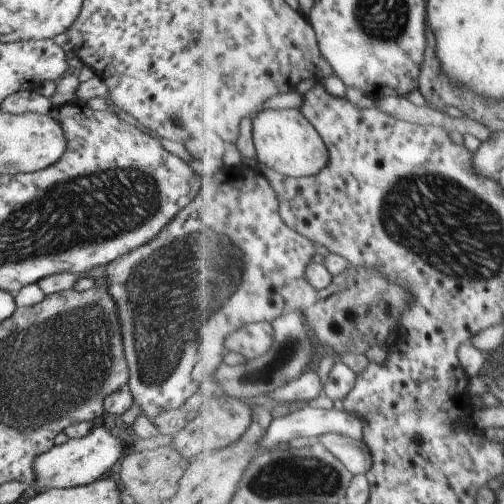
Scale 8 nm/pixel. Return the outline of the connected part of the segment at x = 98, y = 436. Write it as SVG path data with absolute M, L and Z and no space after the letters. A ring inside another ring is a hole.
M98 426L93 428L80 438L70 438L67 442L60 445L54 445L48 452L40 454L34 460L34 472L36 472L36 482L34 482L33 491L38 490L60 490L63 488L76 488L77 486L86 486L98 478L102 478L107 470L110 470L116 460L127 452L126 445L108 428Z

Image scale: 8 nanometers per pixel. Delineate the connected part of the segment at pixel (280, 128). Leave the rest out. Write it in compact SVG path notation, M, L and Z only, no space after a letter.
M263 110L253 119L253 140L259 164L296 178L320 174L331 164L331 150L303 110Z

